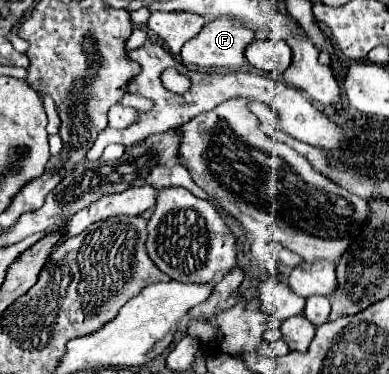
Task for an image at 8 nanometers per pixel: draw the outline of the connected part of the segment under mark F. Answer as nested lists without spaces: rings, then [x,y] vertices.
[[[219,16],[213,22],[207,22],[203,26],[203,30],[187,40],[181,48],[181,60],[185,66],[199,66],[199,68],[229,68],[229,70],[239,70],[245,66],[245,48],[253,42],[255,32],[247,26],[243,26],[243,22],[237,22],[231,16]]]

